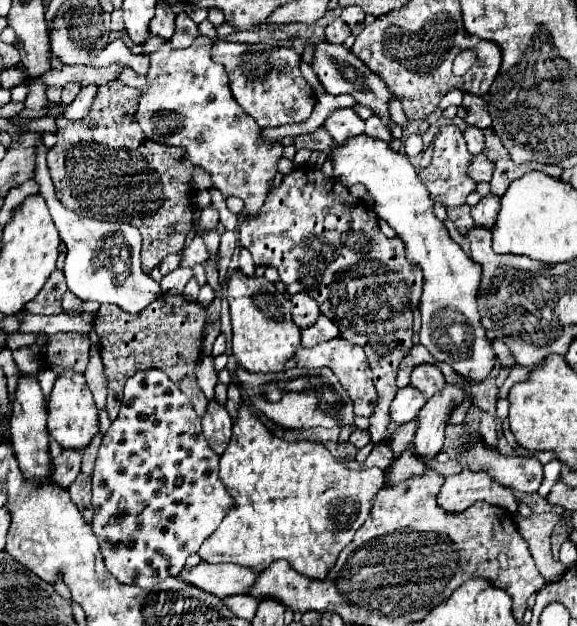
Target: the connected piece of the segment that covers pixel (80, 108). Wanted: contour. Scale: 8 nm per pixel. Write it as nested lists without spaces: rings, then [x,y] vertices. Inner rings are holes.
[[[84,86],[84,88],[80,90],[80,94],[76,96],[76,100],[66,108],[64,116],[66,116],[68,120],[82,120],[82,118],[88,114],[94,96],[96,96],[96,86]]]

